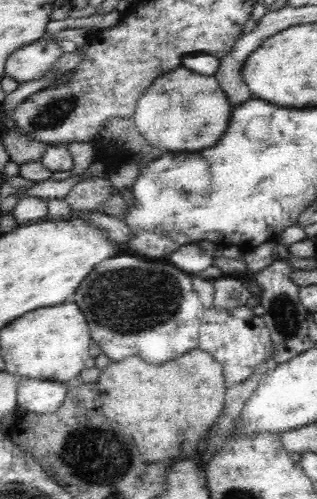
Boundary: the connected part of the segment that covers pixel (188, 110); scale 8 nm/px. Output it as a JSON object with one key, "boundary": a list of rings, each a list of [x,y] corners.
{"boundary":[[[180,66],[155,78],[138,99],[132,117],[144,140],[166,153],[204,150],[224,134],[233,106],[215,75],[198,74]]]}

